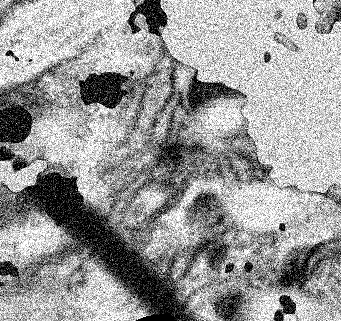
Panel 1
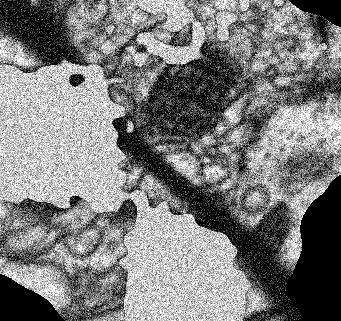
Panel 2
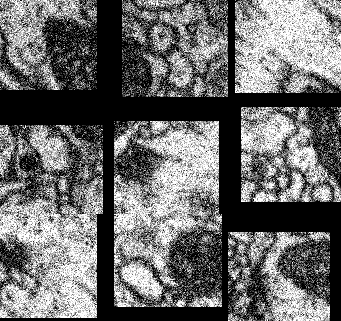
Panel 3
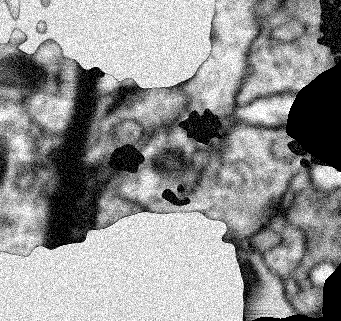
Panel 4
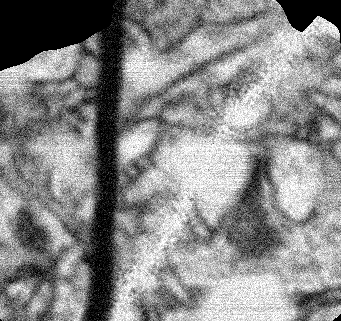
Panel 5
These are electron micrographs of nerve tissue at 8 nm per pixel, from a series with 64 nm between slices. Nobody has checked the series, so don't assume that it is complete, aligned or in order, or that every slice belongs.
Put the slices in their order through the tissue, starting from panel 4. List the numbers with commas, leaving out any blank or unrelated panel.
4, 2, 1, 3, 5

